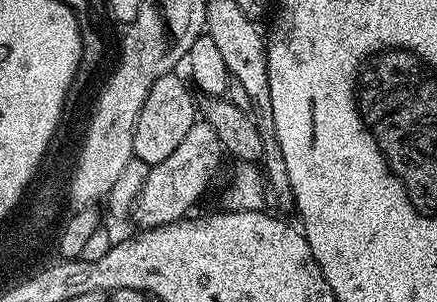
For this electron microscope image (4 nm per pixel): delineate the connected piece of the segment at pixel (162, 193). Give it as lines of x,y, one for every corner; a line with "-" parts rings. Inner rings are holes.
203,120
194,122
191,132
183,136
179,148
167,156
157,166
149,168
149,176
141,189
141,195
137,197
135,209
131,218
138,222
141,228
154,226
166,226
172,222
182,221
185,214
205,194
205,189
213,182
217,169
221,166
223,151
219,136
215,134
215,128

